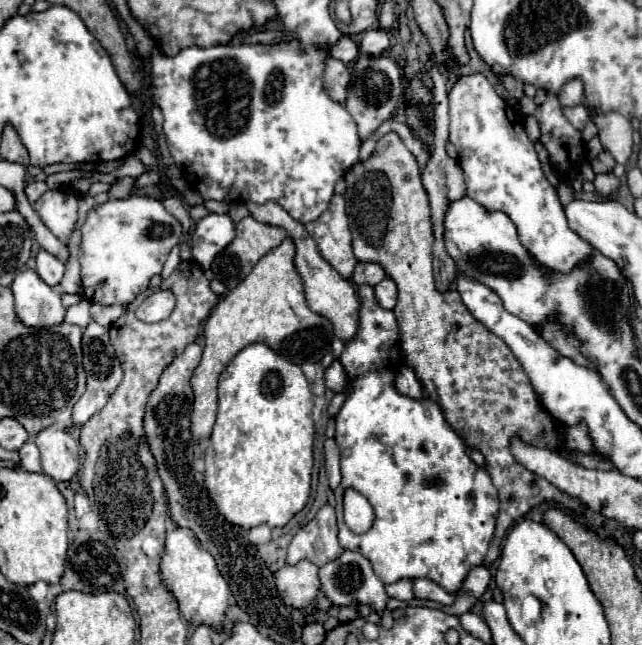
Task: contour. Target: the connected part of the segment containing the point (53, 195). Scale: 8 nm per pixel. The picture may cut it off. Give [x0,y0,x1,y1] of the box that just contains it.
[35,190,77,242]

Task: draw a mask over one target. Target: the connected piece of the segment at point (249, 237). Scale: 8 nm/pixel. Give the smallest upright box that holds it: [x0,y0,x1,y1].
[211,218,287,290]

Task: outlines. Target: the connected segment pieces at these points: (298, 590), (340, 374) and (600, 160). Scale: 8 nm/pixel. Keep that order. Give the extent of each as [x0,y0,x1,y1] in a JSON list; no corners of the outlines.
[[275,560,321,608],[325,364,347,394],[593,152,615,174]]

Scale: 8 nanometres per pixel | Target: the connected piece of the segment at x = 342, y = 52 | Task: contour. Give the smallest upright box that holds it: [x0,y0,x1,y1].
[331,36,359,64]

